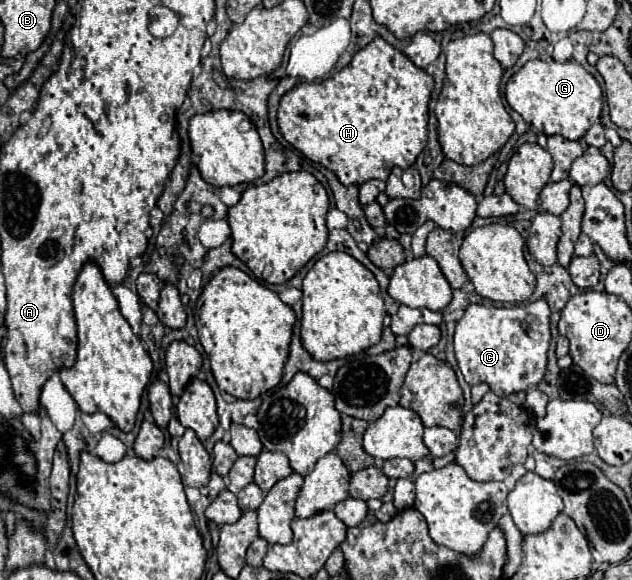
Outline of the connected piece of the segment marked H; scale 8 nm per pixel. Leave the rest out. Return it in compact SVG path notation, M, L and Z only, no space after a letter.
M375 38L371 44L361 48L353 60L335 74L335 78L321 82L299 82L295 88L285 92L277 114L279 130L291 146L295 146L309 160L329 168L345 186L361 186L371 178L385 180L393 166L403 170L409 168L427 144L431 86L433 78L423 68L413 66L401 50L389 46L383 38Z

